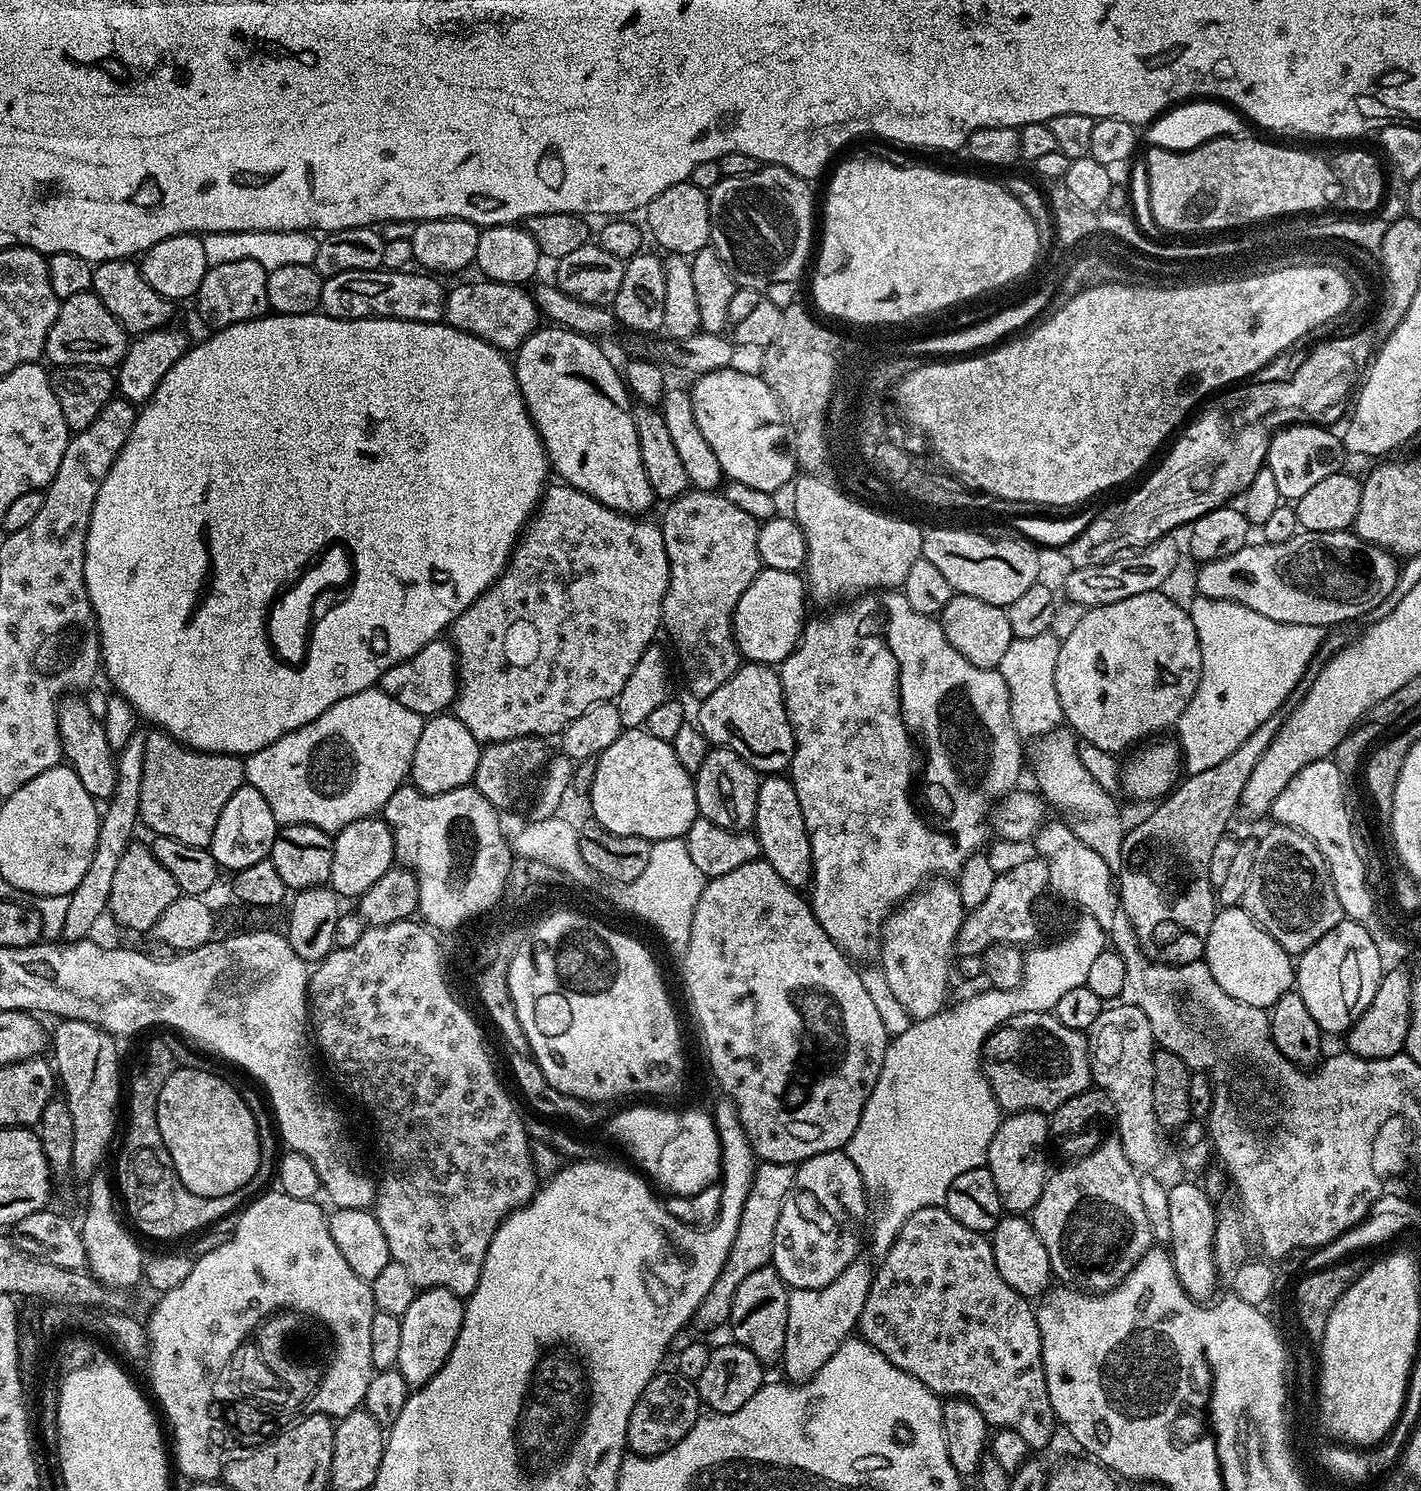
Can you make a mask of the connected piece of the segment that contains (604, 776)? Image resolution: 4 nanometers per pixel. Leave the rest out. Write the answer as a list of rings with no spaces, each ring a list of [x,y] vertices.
[[[643,727],[625,728],[618,742],[596,759],[593,784],[590,789],[592,799],[591,819],[600,824],[610,834],[637,836],[650,841],[679,840],[688,835],[690,826],[698,818],[696,810],[696,781],[693,773],[687,772],[678,762],[671,743],[662,738],[654,738]]]

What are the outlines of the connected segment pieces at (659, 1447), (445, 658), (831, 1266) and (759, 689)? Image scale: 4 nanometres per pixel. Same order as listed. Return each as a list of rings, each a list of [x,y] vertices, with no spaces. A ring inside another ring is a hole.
[[[661,1370],[654,1378],[650,1378],[650,1382],[646,1382],[646,1390],[642,1390],[638,1402],[634,1402],[634,1410],[630,1410],[628,1448],[641,1456],[665,1452],[670,1446],[686,1438],[686,1434],[690,1434],[694,1422],[701,1415],[702,1401],[695,1383],[675,1370]]]
[[[447,639],[431,640],[414,658],[406,662],[398,662],[398,666],[390,666],[386,674],[382,674],[378,685],[380,691],[390,694],[394,702],[402,702],[406,710],[414,710],[414,714],[425,718],[447,713],[453,707],[458,687],[456,671],[456,650]]]
[[[847,1151],[819,1152],[809,1160],[801,1160],[795,1170],[792,1188],[778,1214],[778,1226],[774,1226],[770,1264],[789,1289],[811,1290],[834,1282],[849,1262],[857,1259],[870,1200],[862,1174],[850,1162]]]
[[[751,662],[741,663],[736,673],[726,682],[722,682],[722,686],[714,690],[714,694],[699,701],[698,707],[700,709],[696,712],[694,723],[708,739],[709,745],[734,750],[734,754],[741,756],[751,768],[761,774],[780,774],[791,765],[796,743],[786,714],[780,674],[775,667]]]

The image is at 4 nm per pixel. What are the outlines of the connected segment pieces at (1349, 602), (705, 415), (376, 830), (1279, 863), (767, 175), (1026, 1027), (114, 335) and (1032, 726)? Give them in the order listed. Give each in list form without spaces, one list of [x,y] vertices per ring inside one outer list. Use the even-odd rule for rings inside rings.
[[[1355,531],[1306,532],[1277,544],[1249,542],[1226,558],[1210,560],[1199,565],[1196,572],[1196,592],[1211,600],[1229,600],[1244,604],[1250,610],[1274,618],[1274,622],[1286,622],[1298,626],[1318,626],[1325,630],[1344,626],[1347,620],[1356,620],[1372,612],[1400,584],[1397,557],[1366,542]]]
[[[729,366],[697,376],[694,383],[696,385],[691,385],[690,388],[694,422],[698,422],[702,438],[710,442],[710,450],[714,450],[718,466],[722,466],[725,477],[733,484],[750,486],[750,490],[766,490],[776,494],[779,493],[779,488],[787,489],[793,483],[798,469],[790,451],[789,441],[786,439],[784,412],[780,409],[774,390],[770,390],[763,375],[751,376],[748,372],[739,372],[736,366]]]
[[[379,815],[367,816],[358,822],[350,822],[350,826],[335,833],[332,849],[334,850],[334,866],[330,866],[328,884],[340,898],[345,896],[358,898],[363,892],[370,890],[370,886],[374,886],[374,882],[378,882],[378,878],[386,874],[386,870],[394,867],[396,860],[392,831],[388,823]]]
[[[1272,826],[1264,837],[1259,837],[1254,854],[1254,871],[1250,874],[1250,883],[1246,885],[1242,907],[1250,914],[1250,918],[1254,918],[1254,922],[1258,922],[1258,926],[1262,926],[1262,930],[1266,930],[1266,934],[1270,934],[1270,938],[1274,938],[1274,942],[1278,942],[1278,946],[1282,946],[1282,950],[1286,950],[1293,958],[1314,946],[1314,942],[1318,942],[1322,934],[1334,930],[1334,926],[1338,926],[1338,922],[1345,919],[1342,906],[1338,902],[1338,894],[1334,894],[1326,862],[1314,842],[1310,842],[1310,838],[1306,838],[1298,830],[1283,826]]]
[[[761,166],[754,174],[746,174],[738,178],[723,177],[718,182],[718,186],[714,186],[711,192],[708,193],[708,205],[710,206],[710,241],[711,247],[715,248],[717,254],[722,258],[722,262],[728,268],[728,272],[732,275],[732,279],[736,281],[741,288],[753,288],[759,292],[764,292],[766,298],[770,298],[770,302],[781,306],[793,303],[797,299],[795,288],[795,280],[804,272],[804,263],[809,263],[810,253],[814,248],[814,236],[812,240],[812,219],[817,219],[818,208],[812,205],[812,192],[809,181],[804,180],[800,176],[795,176],[790,170],[785,168],[777,168],[775,166]]]
[[[1027,1012],[1007,1020],[988,1036],[982,1053],[984,1076],[1005,1113],[1036,1111],[1051,1114],[1066,1098],[1093,1087],[1089,1037],[1062,1026],[1052,1012]]]
[[[83,292],[74,294],[74,298],[60,301],[58,318],[54,318],[54,326],[50,326],[50,334],[46,338],[44,356],[47,363],[52,366],[86,366],[112,370],[127,354],[129,343],[129,333],[124,331],[124,327],[117,322],[114,314],[106,310],[106,306],[96,297],[96,293]]]
[[[1047,631],[1033,638],[1014,638],[1006,648],[1006,653],[1002,654],[1002,661],[997,668],[1010,690],[1011,721],[1022,740],[1036,740],[1053,732],[1063,723],[1061,704],[1054,686],[1060,640],[1053,634]]]

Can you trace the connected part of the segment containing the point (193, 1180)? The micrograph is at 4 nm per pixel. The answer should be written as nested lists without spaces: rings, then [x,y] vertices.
[[[177,1067],[170,1078],[166,1078],[162,1094],[158,1094],[158,1130],[162,1130],[162,1142],[166,1142],[166,1150],[170,1150],[170,1158],[174,1162],[174,1170],[178,1170],[178,1178],[182,1178],[182,1186],[199,1196],[218,1198],[247,1189],[252,1184],[260,1165],[260,1143],[256,1123],[243,1095],[239,1091],[236,1093],[222,1077],[207,1072],[206,1068]]]

